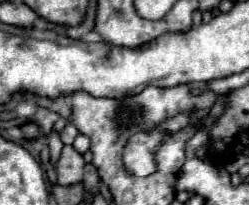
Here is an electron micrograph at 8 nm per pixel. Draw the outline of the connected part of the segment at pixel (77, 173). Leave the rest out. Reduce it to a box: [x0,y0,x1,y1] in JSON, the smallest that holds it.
[57,146,83,186]

